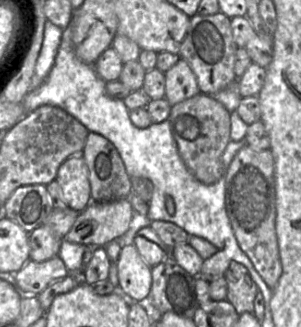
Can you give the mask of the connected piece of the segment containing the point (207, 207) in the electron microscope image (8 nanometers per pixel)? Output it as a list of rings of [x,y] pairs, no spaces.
[[[70,22],[62,30],[60,45],[48,76],[38,87],[31,89],[25,95],[21,104],[25,113],[31,112],[41,105],[57,106],[65,110],[78,119],[89,132],[98,133],[115,145],[129,177],[145,178],[152,183],[153,196],[148,203],[148,215],[143,216],[134,212],[127,233],[113,241],[118,241],[122,247],[132,244],[136,233],[143,227],[150,227],[151,221],[175,223],[190,236],[208,240],[219,250],[224,251],[228,258],[242,264],[262,293],[265,307],[270,305],[273,291],[239,247],[225,207],[225,176],[236,153],[247,145],[245,138],[240,141],[231,140],[228,143],[222,156],[222,177],[214,184],[206,185],[200,182],[183,162],[172,136],[169,120],[152,123],[146,128],[136,127],[130,120],[130,110],[125,106],[123,100],[108,96],[105,85],[106,82],[95,71],[94,64],[84,63],[76,56]]]

